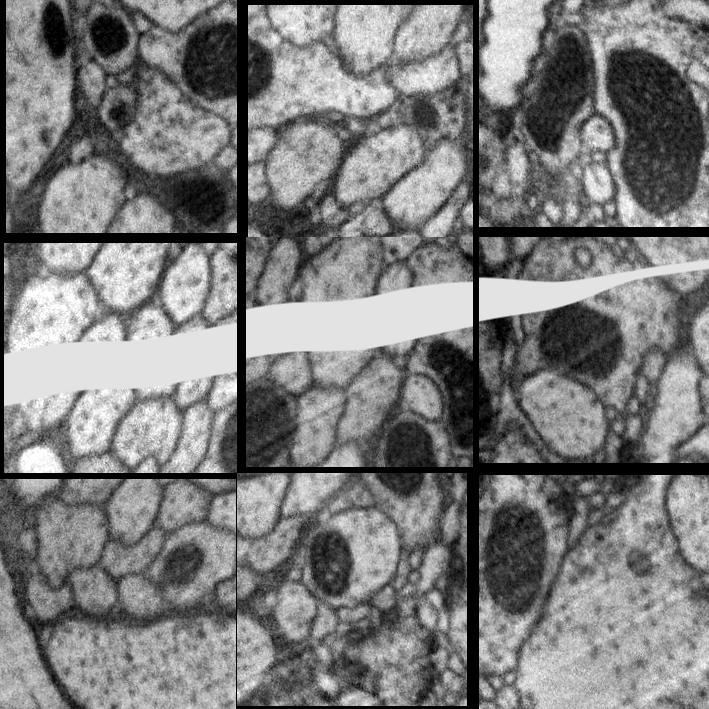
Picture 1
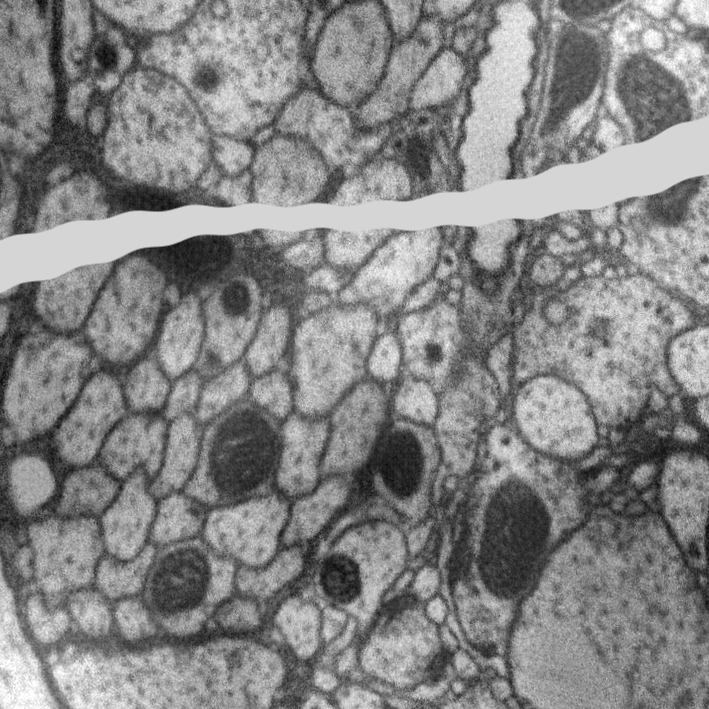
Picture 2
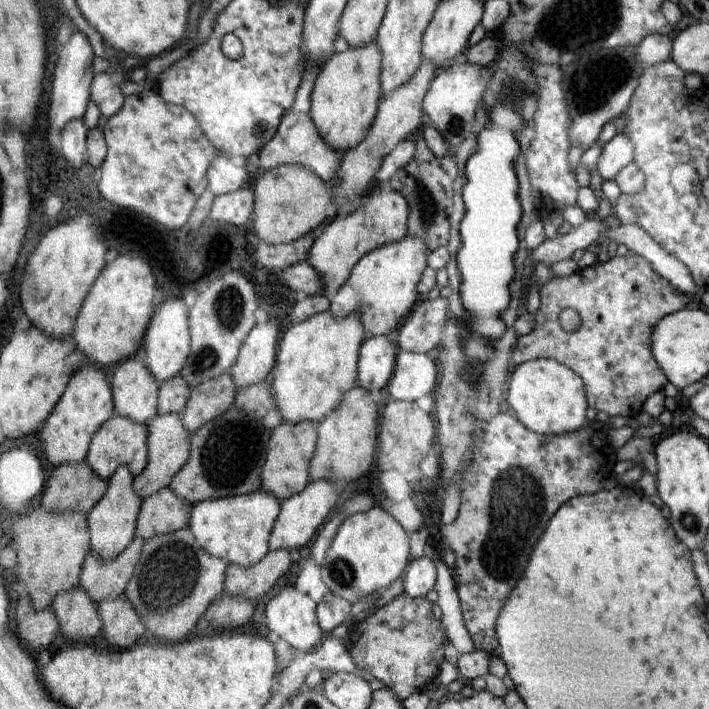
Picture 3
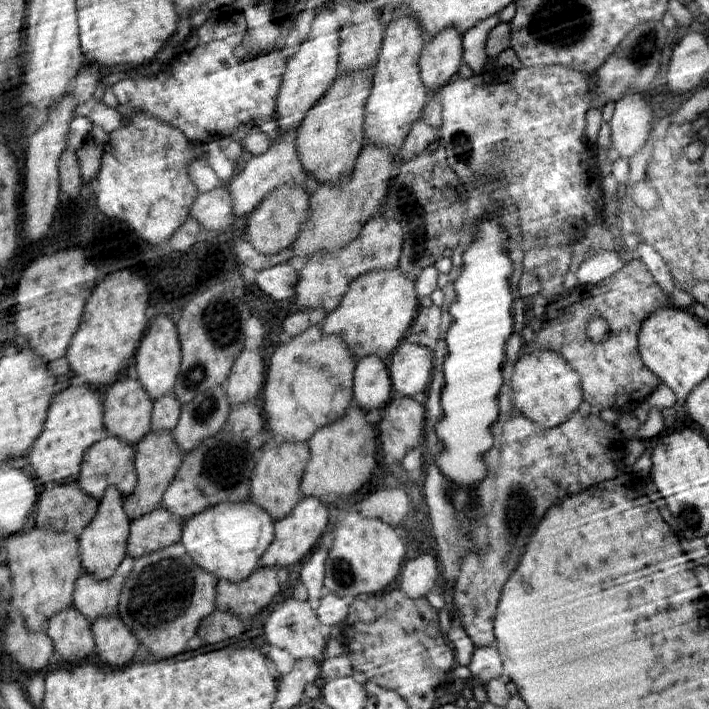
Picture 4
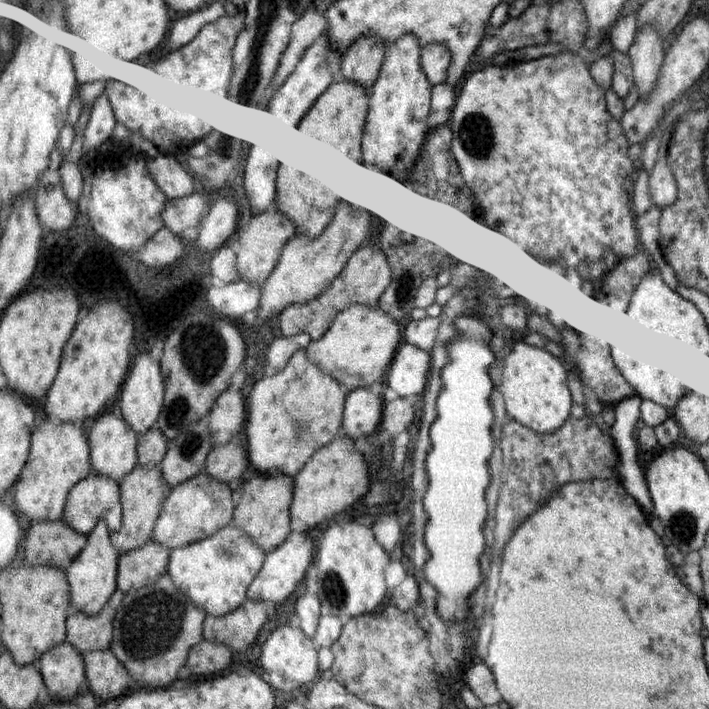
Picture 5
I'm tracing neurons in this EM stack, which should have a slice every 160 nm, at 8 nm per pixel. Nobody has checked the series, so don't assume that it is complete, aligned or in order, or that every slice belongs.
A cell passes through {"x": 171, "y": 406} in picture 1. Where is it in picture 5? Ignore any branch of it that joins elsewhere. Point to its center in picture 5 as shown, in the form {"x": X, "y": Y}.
{"x": 96, "y": 499}

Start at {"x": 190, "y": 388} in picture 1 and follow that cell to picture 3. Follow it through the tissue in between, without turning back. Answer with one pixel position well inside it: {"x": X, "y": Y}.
{"x": 174, "y": 395}

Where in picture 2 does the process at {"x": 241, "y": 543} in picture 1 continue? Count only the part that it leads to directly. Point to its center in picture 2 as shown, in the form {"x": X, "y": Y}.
{"x": 289, "y": 565}

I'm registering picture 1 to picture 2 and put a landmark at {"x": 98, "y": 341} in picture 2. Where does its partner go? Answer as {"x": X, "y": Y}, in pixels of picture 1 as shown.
{"x": 94, "y": 306}

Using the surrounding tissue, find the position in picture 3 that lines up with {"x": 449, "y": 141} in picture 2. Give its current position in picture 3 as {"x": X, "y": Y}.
{"x": 452, "y": 156}

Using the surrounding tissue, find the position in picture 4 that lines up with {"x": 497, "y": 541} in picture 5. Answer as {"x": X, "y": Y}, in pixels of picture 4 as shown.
{"x": 504, "y": 528}

